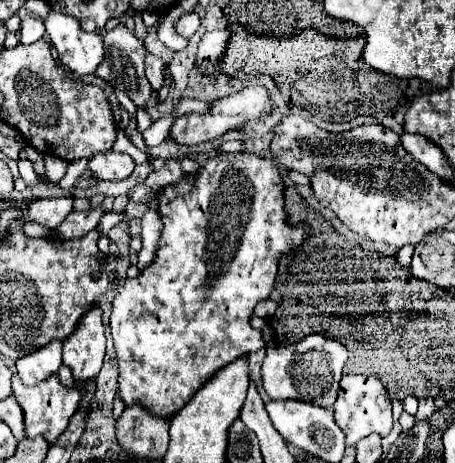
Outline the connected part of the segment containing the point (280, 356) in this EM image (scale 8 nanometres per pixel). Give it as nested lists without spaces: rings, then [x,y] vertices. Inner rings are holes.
[[[309,335],[291,345],[269,345],[261,365],[263,389],[271,399],[295,399],[321,407],[329,407],[337,399],[347,349],[337,339]]]

